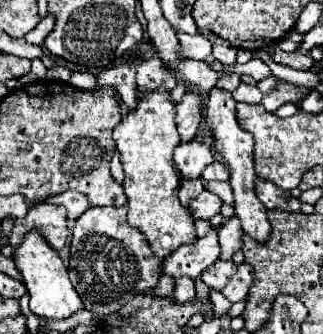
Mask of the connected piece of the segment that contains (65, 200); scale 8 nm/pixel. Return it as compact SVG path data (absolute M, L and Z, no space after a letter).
M66 190L62 194L56 194L56 196L48 198L46 202L54 202L54 204L64 206L68 220L76 220L80 216L80 212L86 212L90 208L86 196L80 194L80 192L76 192L76 190Z

